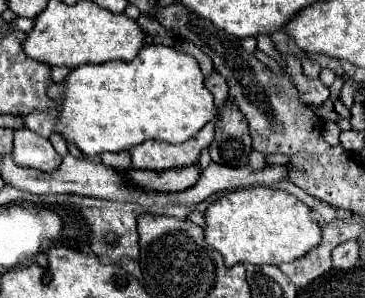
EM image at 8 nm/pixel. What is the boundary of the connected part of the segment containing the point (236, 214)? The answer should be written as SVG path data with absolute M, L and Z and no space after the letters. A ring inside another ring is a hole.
M255 186L255 188L241 188L233 190L225 196L221 196L217 202L209 206L205 212L205 240L209 246L219 250L225 258L225 266L235 266L235 264L283 264L291 262L295 258L301 258L303 254L309 254L321 238L321 226L319 222L311 216L311 208L303 204L297 196L285 192L285 190L275 190L269 186Z

